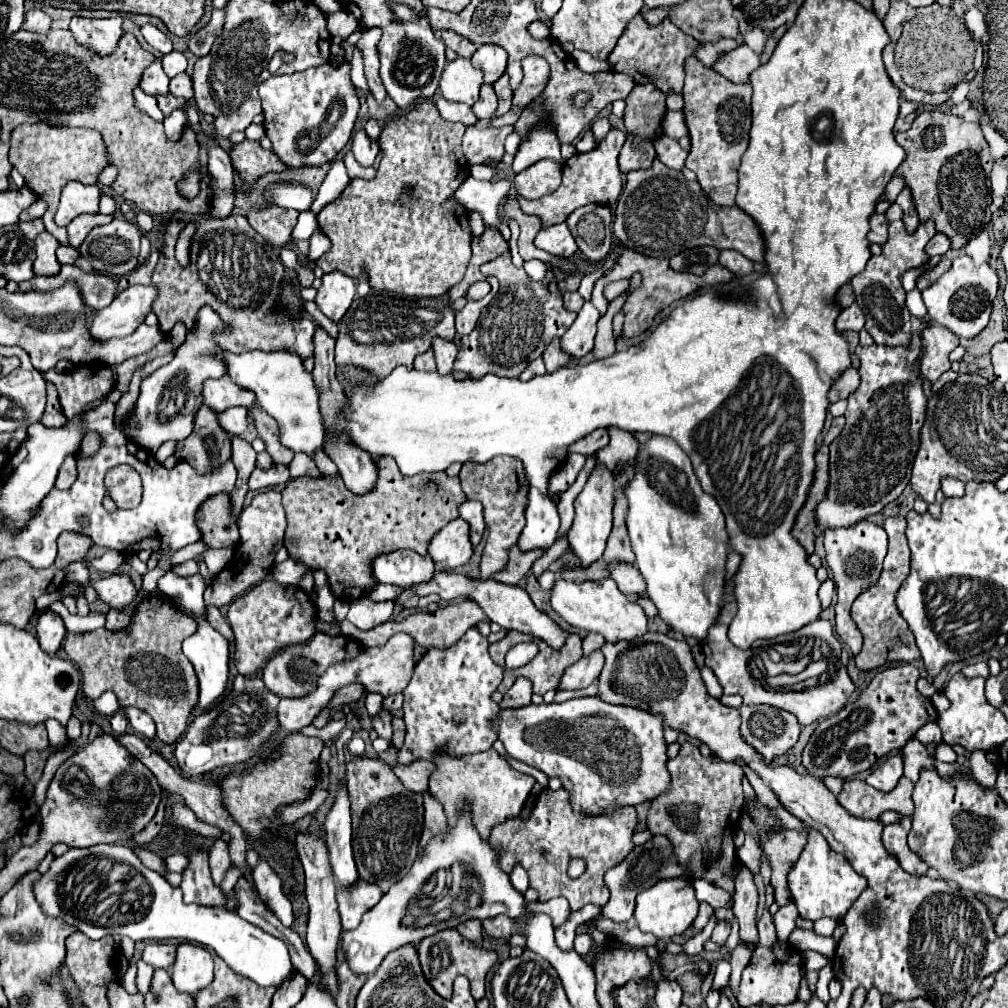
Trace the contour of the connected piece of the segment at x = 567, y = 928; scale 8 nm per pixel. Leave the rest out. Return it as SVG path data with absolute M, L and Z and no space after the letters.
M584 906L578 912L572 912L568 916L568 920L562 926L556 928L556 944L560 946L560 950L572 950L578 924L586 922L588 918L596 918L596 916L599 916L601 910L602 907L599 906Z

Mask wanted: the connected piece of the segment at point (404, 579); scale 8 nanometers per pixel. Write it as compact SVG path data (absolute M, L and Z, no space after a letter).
M394 550L380 554L372 562L372 578L376 582L398 584L404 588L426 582L432 576L432 570L432 558L420 556L412 550Z

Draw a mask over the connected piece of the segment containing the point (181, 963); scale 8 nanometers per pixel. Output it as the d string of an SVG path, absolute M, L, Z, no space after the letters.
M180 944L172 966L172 982L180 992L196 994L212 982L212 954L196 944Z

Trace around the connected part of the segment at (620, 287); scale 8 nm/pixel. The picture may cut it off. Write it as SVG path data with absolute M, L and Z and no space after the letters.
M618 280L618 282L610 282L606 288L604 288L604 298L608 302L612 302L614 298L618 298L620 294L626 292L626 280Z

